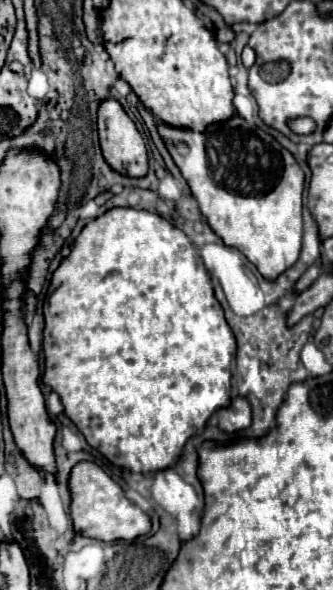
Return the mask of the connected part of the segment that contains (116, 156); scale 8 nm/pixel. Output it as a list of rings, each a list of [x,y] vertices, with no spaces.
[[[108,98],[98,108],[98,136],[100,136],[100,148],[104,154],[104,160],[116,170],[118,174],[124,174],[128,178],[142,178],[148,174],[148,152],[146,144],[136,130],[134,122],[126,116],[124,108],[118,104],[118,100]]]

